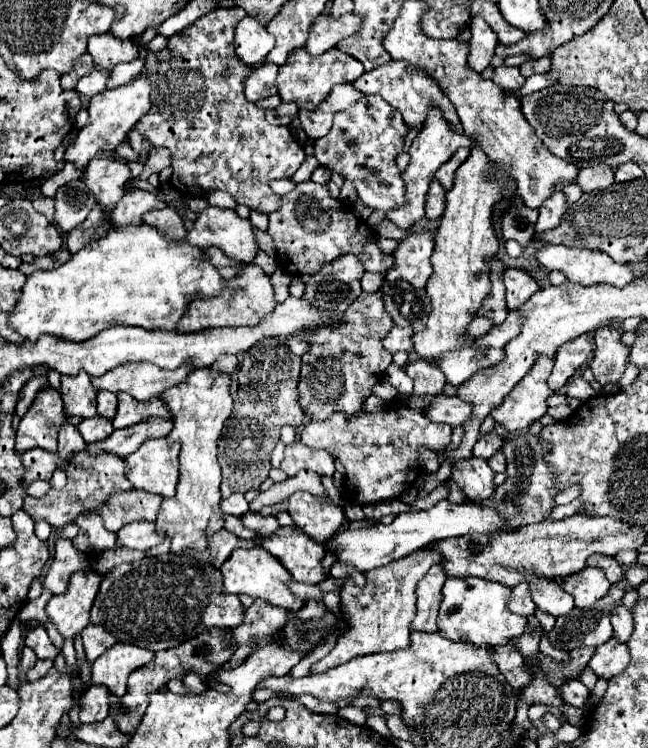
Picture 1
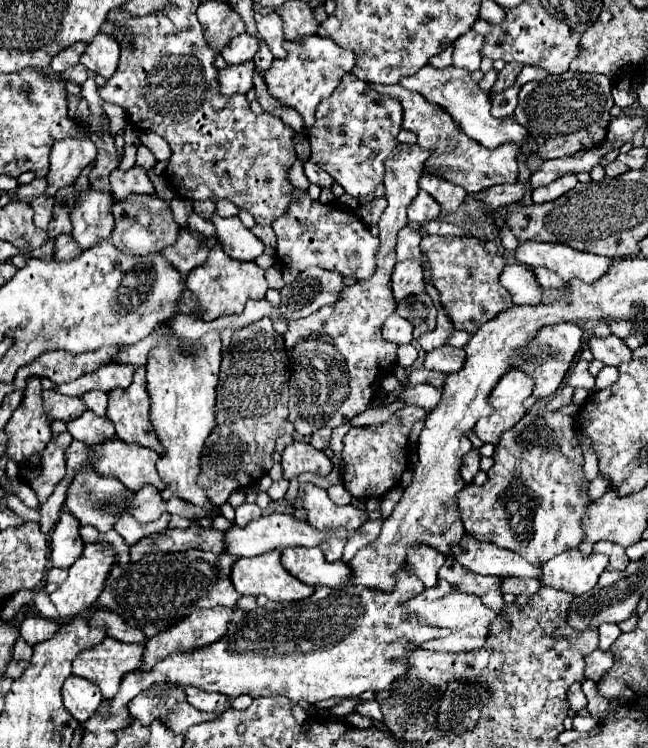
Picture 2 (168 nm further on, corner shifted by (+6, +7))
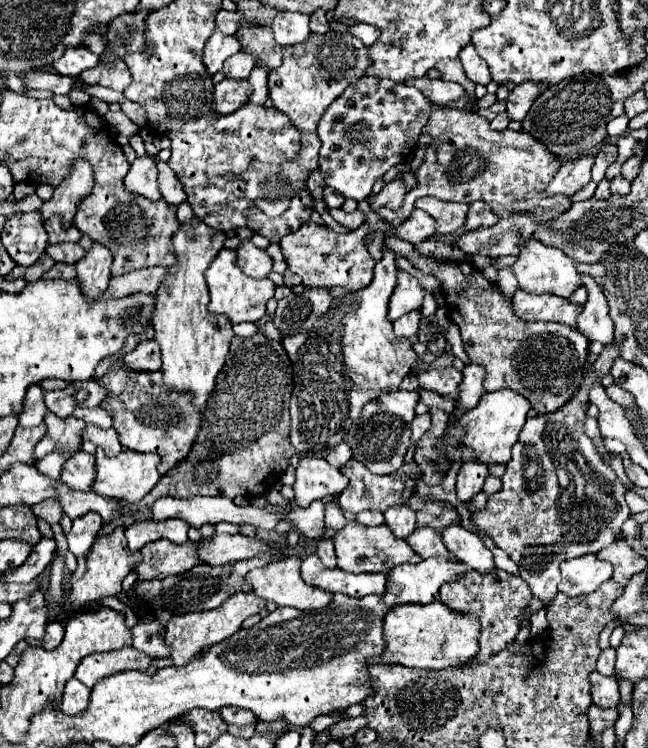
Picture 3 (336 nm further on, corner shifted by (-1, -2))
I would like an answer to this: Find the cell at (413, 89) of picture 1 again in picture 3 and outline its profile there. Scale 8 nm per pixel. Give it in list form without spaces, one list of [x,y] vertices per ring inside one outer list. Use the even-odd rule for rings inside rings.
[[[432,107],[432,113],[428,117],[428,123],[424,125],[424,133],[432,137],[432,143],[426,149],[424,161],[420,169],[414,171],[416,175],[416,186],[406,195],[402,209],[398,212],[388,209],[388,207],[378,207],[380,217],[390,225],[390,231],[394,231],[403,221],[405,221],[415,208],[418,197],[433,196],[443,201],[462,201],[462,203],[474,203],[478,199],[486,201],[490,209],[494,209],[496,215],[512,215],[516,211],[532,211],[536,219],[552,219],[560,215],[564,209],[570,207],[570,199],[564,197],[548,197],[544,195],[544,187],[552,181],[552,175],[558,171],[560,161],[554,159],[554,155],[532,135],[524,131],[494,131],[490,127],[490,121],[480,117],[478,113],[468,113],[462,109],[452,109],[452,107]]]

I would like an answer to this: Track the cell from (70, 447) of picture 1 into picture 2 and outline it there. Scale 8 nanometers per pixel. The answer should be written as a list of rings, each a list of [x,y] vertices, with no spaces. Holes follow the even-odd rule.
[[[63,432],[41,452],[41,474],[29,484],[39,502],[45,502],[53,494],[53,488],[65,478],[65,448],[71,440],[73,438]]]

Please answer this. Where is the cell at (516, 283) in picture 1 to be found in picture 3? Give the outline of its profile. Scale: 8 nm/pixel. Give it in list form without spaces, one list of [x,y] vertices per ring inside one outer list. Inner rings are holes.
[[[516,287],[512,305],[524,321],[556,321],[568,327],[576,327],[576,317],[582,311],[582,305],[570,303],[564,297],[556,297],[550,293],[536,295],[520,287]]]

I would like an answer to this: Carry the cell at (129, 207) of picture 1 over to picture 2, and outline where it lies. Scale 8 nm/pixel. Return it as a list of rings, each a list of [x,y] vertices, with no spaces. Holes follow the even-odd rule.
[[[133,166],[131,170],[113,170],[111,172],[111,192],[115,198],[123,198],[129,194],[155,194],[153,182],[141,166]]]

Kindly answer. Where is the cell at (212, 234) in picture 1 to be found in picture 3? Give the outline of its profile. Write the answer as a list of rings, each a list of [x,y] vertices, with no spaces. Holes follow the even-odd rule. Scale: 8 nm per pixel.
[[[244,239],[236,249],[238,267],[250,277],[266,277],[272,271],[272,259],[264,249],[258,249],[250,239]]]

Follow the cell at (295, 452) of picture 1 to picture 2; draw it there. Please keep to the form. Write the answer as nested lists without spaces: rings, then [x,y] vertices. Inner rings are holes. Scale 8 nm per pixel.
[[[295,440],[285,448],[281,466],[285,470],[287,480],[293,480],[303,472],[313,472],[317,476],[327,476],[333,468],[333,464],[325,456],[325,452],[313,448],[307,440]]]

